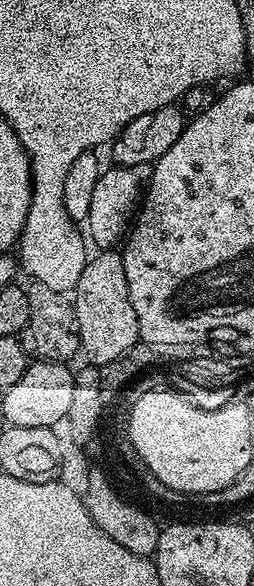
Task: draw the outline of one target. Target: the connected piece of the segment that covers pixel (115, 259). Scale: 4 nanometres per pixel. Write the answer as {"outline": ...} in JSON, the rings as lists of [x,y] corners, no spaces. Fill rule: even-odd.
{"outline":[[[96,252],[89,257],[88,269],[82,272],[74,291],[74,303],[80,350],[89,363],[103,368],[140,342],[138,316],[134,316],[134,304],[130,304],[126,268],[119,253]]]}

